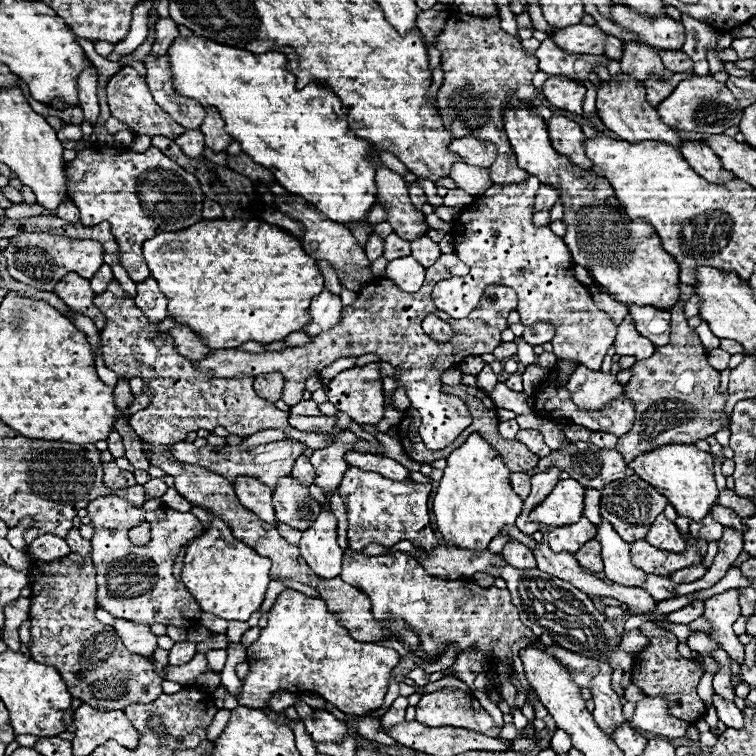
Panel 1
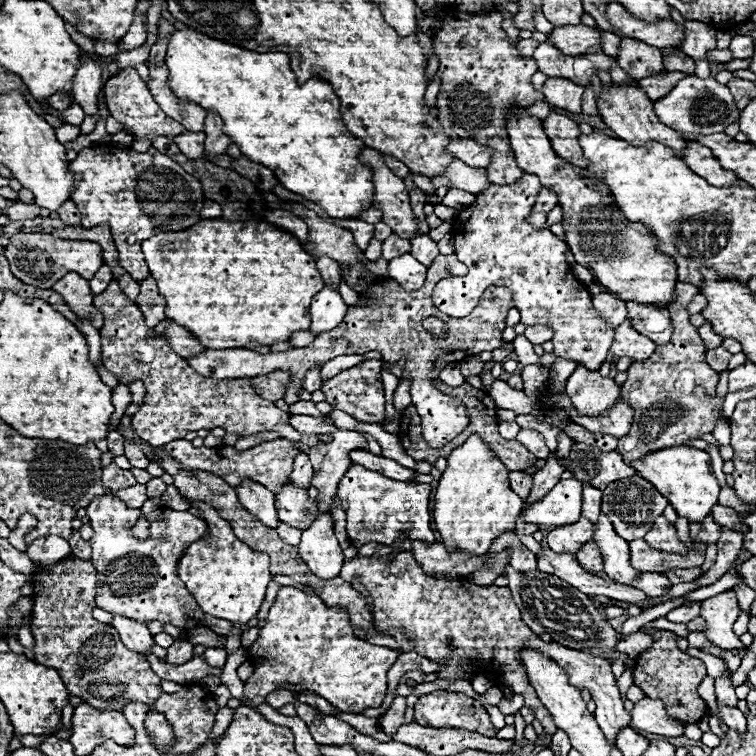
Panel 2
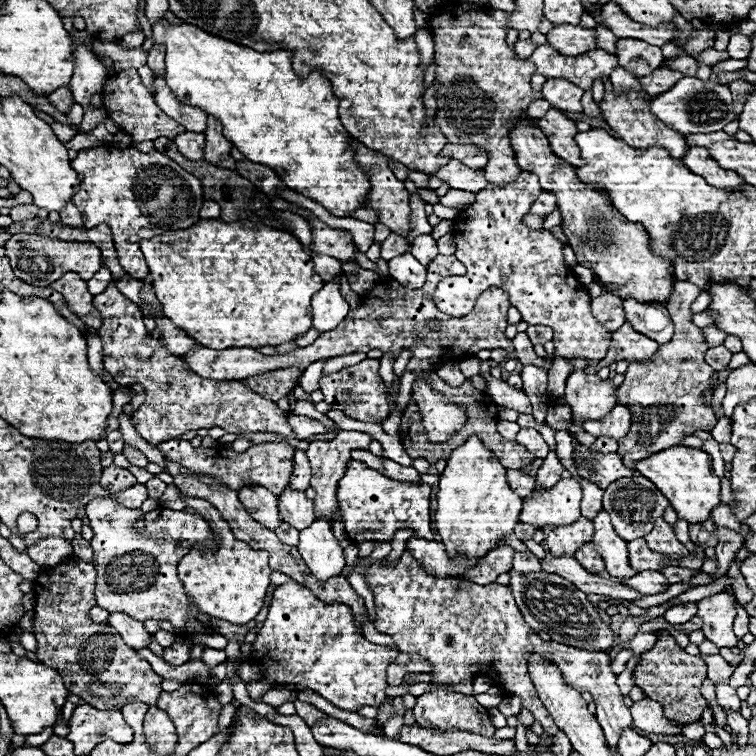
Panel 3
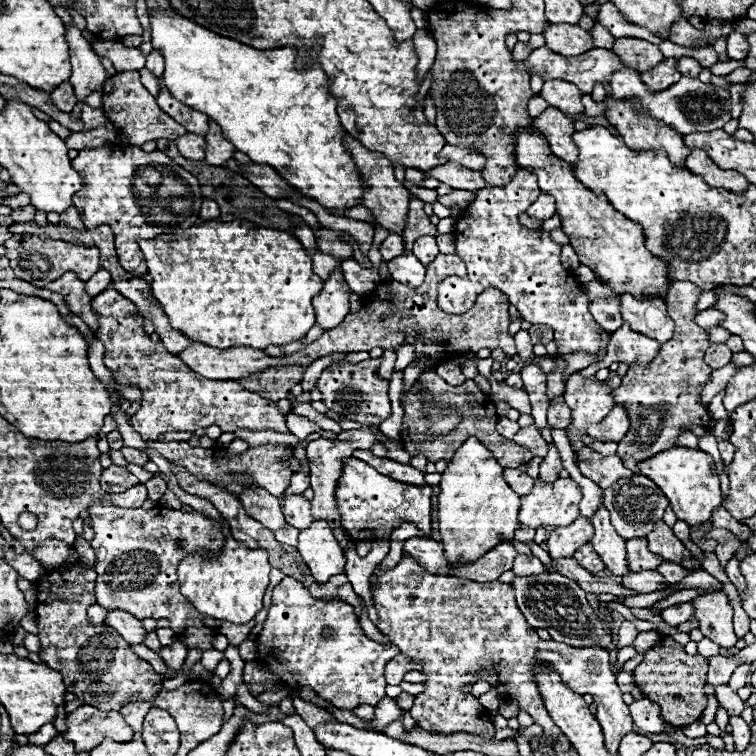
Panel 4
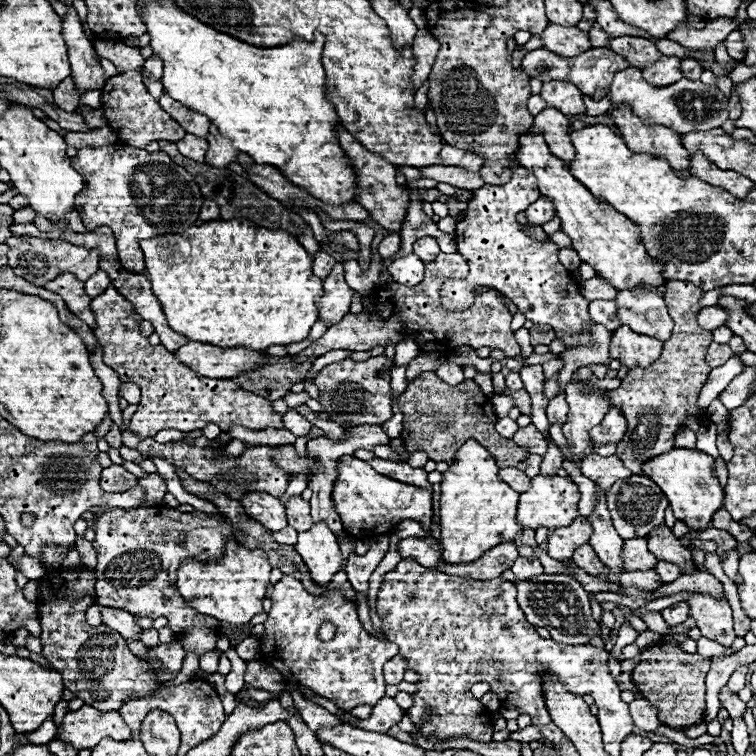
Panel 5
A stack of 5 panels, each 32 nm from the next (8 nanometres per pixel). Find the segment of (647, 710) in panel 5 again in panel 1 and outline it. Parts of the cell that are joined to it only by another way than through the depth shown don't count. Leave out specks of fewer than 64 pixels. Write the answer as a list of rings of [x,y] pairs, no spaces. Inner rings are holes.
[[[646,696],[636,704],[630,726],[652,732],[652,734],[660,734],[666,738],[682,738],[686,736],[690,722],[676,720],[674,716],[670,716],[668,706],[662,698]]]

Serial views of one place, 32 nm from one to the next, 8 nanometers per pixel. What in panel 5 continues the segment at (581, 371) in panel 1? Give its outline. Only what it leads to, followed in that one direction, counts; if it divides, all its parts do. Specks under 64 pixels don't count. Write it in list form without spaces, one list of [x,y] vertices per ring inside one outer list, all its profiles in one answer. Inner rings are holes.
[[[572,378],[572,382],[566,386],[566,402],[570,406],[570,412],[568,412],[568,420],[562,426],[562,432],[568,440],[570,460],[574,462],[576,468],[580,468],[582,458],[594,452],[590,440],[590,428],[602,422],[602,418],[610,410],[610,404],[598,394],[602,392],[598,388],[592,388],[590,396],[584,396],[576,388],[576,382],[580,380]]]

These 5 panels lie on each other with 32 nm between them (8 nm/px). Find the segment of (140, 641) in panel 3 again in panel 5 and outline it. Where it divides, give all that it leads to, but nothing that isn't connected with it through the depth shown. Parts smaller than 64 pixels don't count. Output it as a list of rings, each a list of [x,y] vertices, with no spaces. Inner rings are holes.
[[[100,606],[100,614],[102,614],[102,622],[106,626],[110,626],[112,630],[120,632],[124,638],[132,638],[132,640],[138,640],[138,632],[142,630],[138,624],[136,624],[136,618],[124,610],[118,610],[118,608],[108,608],[108,606]]]

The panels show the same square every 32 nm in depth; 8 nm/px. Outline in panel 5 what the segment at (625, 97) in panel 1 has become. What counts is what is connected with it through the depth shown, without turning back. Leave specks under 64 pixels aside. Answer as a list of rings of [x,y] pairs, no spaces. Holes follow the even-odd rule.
[[[612,108],[608,114],[620,128],[622,138],[632,152],[664,158],[678,176],[690,174],[690,154],[684,152],[678,132],[672,132],[672,128],[666,126],[644,122],[638,116],[632,116],[628,108]]]

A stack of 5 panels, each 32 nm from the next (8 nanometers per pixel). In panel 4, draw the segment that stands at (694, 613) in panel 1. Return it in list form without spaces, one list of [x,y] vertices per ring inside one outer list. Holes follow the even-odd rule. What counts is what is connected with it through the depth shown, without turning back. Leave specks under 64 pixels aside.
[[[684,602],[684,604],[676,604],[676,606],[670,606],[666,610],[662,610],[662,618],[670,624],[670,626],[678,626],[686,620],[692,618],[692,604]]]

